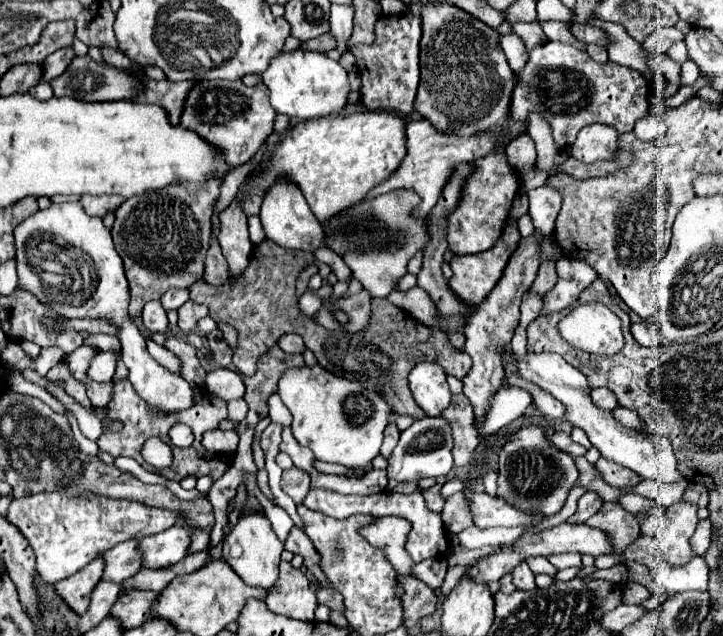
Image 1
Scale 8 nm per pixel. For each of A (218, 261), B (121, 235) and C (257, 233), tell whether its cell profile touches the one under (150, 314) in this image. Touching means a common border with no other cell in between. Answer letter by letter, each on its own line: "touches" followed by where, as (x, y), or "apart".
A: apart
B: touches (146, 303)
C: apart

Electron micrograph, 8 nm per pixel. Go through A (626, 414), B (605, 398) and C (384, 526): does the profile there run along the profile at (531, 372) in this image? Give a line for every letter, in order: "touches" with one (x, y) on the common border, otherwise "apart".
A: touches (623, 424)
B: touches (597, 406)
C: apart

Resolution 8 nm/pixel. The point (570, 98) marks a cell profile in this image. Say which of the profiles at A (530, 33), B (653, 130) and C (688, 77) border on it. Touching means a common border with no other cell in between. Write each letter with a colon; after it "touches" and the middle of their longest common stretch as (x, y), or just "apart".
A: touches (537, 45)
B: touches (637, 120)
C: apart

